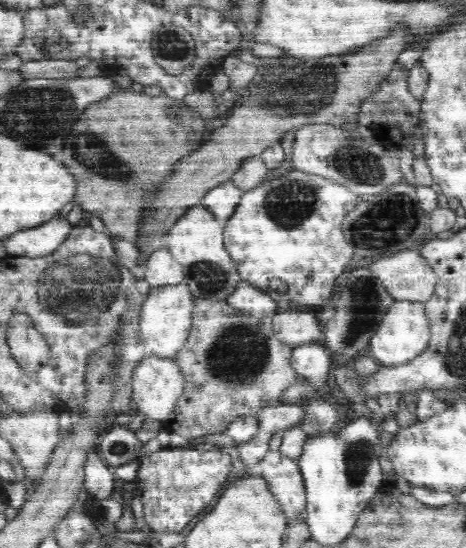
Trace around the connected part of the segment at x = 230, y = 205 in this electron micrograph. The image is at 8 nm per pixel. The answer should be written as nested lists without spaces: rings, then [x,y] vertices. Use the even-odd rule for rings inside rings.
[[[227,181],[207,190],[201,205],[205,206],[215,217],[229,219],[235,213],[243,194],[242,189],[233,182]]]

